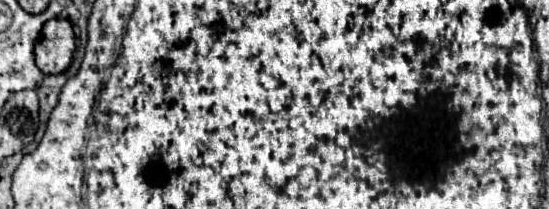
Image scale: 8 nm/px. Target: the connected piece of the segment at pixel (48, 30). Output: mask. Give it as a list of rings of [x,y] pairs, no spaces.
[[[49,20],[41,30],[41,40],[35,44],[35,62],[43,74],[63,74],[75,52],[75,34],[69,20]]]

